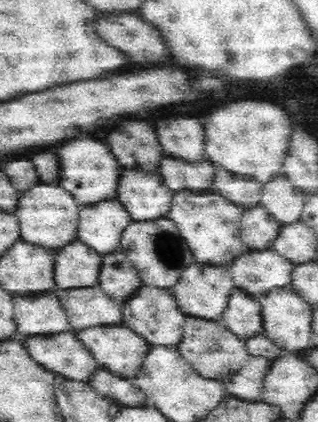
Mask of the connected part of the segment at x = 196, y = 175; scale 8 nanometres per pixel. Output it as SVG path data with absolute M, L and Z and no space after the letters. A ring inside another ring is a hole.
M166 156L158 168L162 183L172 192L194 191L196 193L214 191L214 169L210 163L186 163Z

